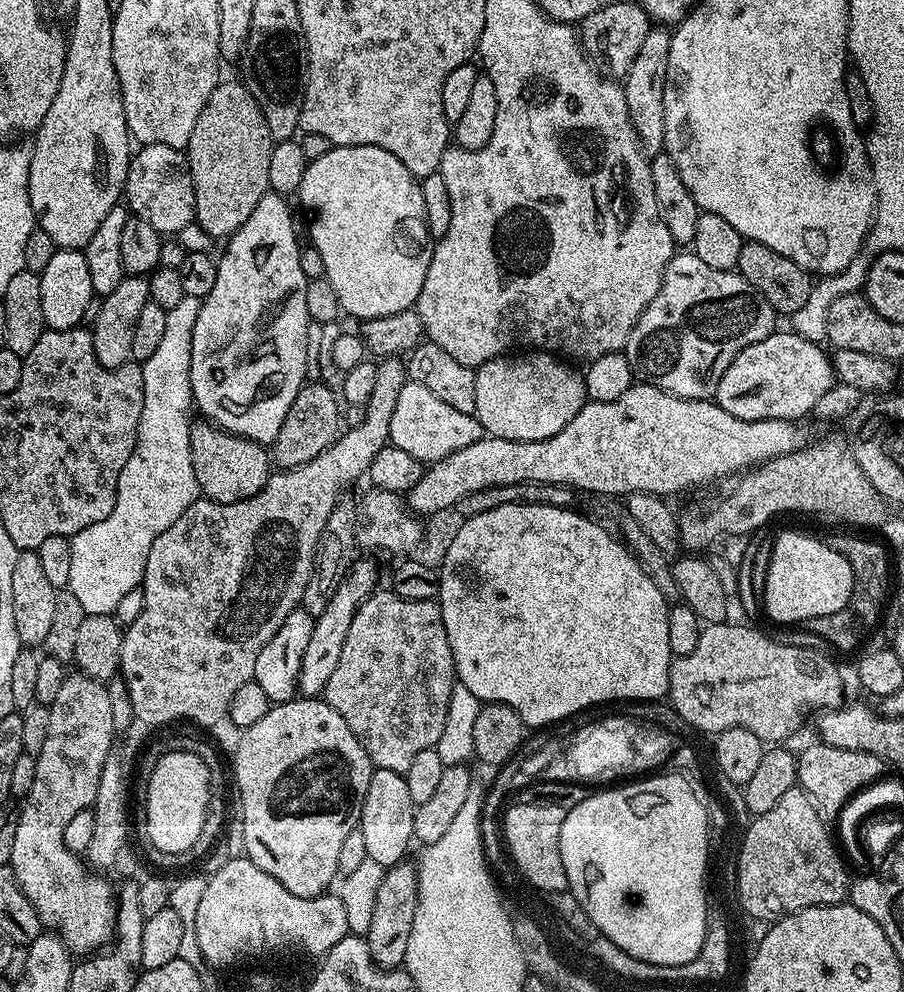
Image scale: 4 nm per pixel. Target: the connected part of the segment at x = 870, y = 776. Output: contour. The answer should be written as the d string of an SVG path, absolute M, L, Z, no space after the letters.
M815 742L803 753L799 753L796 775L799 787L807 792L821 813L839 814L848 801L867 786L874 784L885 775L886 762L881 756L875 756L862 750L846 750L838 746L830 746L823 742Z

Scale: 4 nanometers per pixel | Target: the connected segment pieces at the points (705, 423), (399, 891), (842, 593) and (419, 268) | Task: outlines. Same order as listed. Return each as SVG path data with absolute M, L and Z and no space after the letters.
M643 382L633 383L622 398L614 402L586 402L582 410L558 434L545 440L507 440L485 435L484 439L446 454L446 458L435 460L424 472L417 484L406 493L409 508L421 518L435 512L455 509L470 494L494 486L515 484L562 484L573 490L597 492L600 496L627 498L635 492L672 498L675 492L687 488L700 488L712 484L723 476L735 477L745 470L767 464L780 456L786 456L801 447L800 432L790 420L743 420L726 414L722 406L712 400L687 400L678 398L666 390Z
M401 862L387 869L378 886L378 894L374 894L374 910L370 914L370 926L366 933L366 939L370 946L370 958L379 968L396 970L403 965L406 958L406 945L410 942L410 930L414 926L414 910L418 904L418 874L416 865L412 862Z
M784 532L775 537L772 546L762 608L768 611L770 619L780 624L799 625L808 618L847 609L852 602L853 586L850 562L827 542L815 540L804 532Z
M333 146L329 152L322 154L322 158L309 163L306 178L302 178L298 200L301 200L312 211L313 220L308 224L308 232L312 235L312 244L316 247L317 254L320 255L324 276L328 279L328 284L332 287L332 292L336 295L336 300L340 303L342 311L357 316L357 321L363 322L374 318L386 318L386 314L398 314L415 305L418 294L422 290L422 282L426 282L426 270L430 270L430 258L434 244L428 235L426 206L422 202L420 180L412 176L410 170L406 170L406 166L402 166L402 162L398 162L398 158L394 158L394 154L390 154L378 146L346 146L345 148Z

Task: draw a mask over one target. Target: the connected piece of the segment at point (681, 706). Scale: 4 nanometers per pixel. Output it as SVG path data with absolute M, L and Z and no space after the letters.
M725 622L723 624L709 624L701 627L698 646L690 650L690 654L677 656L673 659L672 669L668 675L668 694L667 699L672 700L672 708L689 724L692 728L697 728L700 732L709 732L715 734L722 730L731 728L745 728L750 730L750 734L758 734L758 738L765 742L784 742L787 736L792 736L804 724L808 712L819 714L830 708L841 707L845 703L844 680L840 677L840 672L836 669L836 664L828 656L823 656L820 652L815 652L812 648L799 648L796 644L779 644L776 640L771 640L764 632L759 632L756 628L747 628L744 624L732 624Z

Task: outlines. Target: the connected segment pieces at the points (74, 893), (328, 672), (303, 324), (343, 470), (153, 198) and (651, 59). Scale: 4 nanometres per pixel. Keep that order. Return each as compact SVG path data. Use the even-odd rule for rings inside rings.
M83 674L69 675L66 682L62 682L62 691L58 693L58 698L54 698L54 702L50 705L50 731L46 737L46 742L42 745L42 750L36 755L36 769L34 770L34 786L30 786L30 794L23 797L22 804L24 808L19 809L20 821L18 822L18 830L14 834L14 854L12 855L12 863L10 871L12 871L11 879L18 886L22 886L22 894L26 894L26 898L30 898L30 902L34 906L34 910L38 910L38 918L41 925L45 929L51 930L55 935L59 936L73 954L95 954L101 948L112 943L116 935L116 901L118 899L117 889L112 888L112 884L107 880L107 875L97 874L77 853L72 852L66 846L64 835L66 834L66 826L70 822L70 818L74 818L74 814L89 811L92 803L96 800L98 794L98 778L102 778L102 766L106 762L109 752L113 751L114 744L114 722L110 718L110 694L107 687L99 680L91 680L90 677Z
M353 559L348 571L344 573L343 580L334 589L334 598L330 600L326 610L314 619L314 630L310 634L310 643L306 645L306 650L302 654L302 667L298 670L296 679L296 690L301 697L323 697L326 682L330 682L334 669L338 667L342 646L346 642L346 634L350 631L350 622L354 622L354 614L360 608L360 604L366 602L377 588L375 562Z
M269 190L262 198L262 202L258 202L258 206L254 206L254 214L250 214L250 218L246 218L246 222L242 222L242 226L227 241L228 244L224 248L224 257L219 257L216 269L218 270L218 279L214 281L214 290L210 290L210 294L205 296L200 309L198 310L198 322L194 322L194 342L192 343L192 361L190 362L190 382L192 383L192 399L195 407L198 409L205 421L211 422L218 428L224 429L226 432L232 433L234 436L244 436L248 440L253 440L259 444L268 446L278 438L278 430L282 430L282 422L286 418L286 410L290 410L290 402L294 402L294 398L298 394L298 390L304 387L308 372L308 280L304 277L304 268L300 265L300 244L296 241L296 224L292 221L292 212L288 209L289 201L285 197L279 196L277 192Z
M384 358L376 364L376 373L374 374L374 391L370 394L370 402L365 404L366 418L363 423L353 428L348 428L343 434L336 437L334 443L318 458L312 458L297 468L286 468L276 470L269 475L266 486L258 490L250 498L242 502L214 502L207 498L201 498L170 526L170 530L162 530L158 538L154 538L154 546L150 546L150 558L146 558L146 570L144 571L144 609L138 618L134 618L132 624L124 628L124 641L122 642L122 654L120 655L119 675L123 676L130 702L134 706L134 714L139 723L144 724L168 724L171 720L193 720L196 724L216 724L222 721L228 715L230 698L234 698L235 692L240 689L244 683L250 682L254 674L254 662L258 662L258 654L262 654L262 646L278 634L278 626L286 622L286 618L293 610L301 607L304 591L312 581L312 569L316 566L316 547L322 538L322 530L326 526L326 518L334 510L334 506L339 504L344 492L359 476L363 477L367 473L370 462L378 455L378 450L389 447L390 441L390 418L394 418L394 406L398 402L398 394L402 394L402 386L409 383L408 370L405 361L400 358Z
M145 144L139 151L129 163L128 181L124 183L127 207L135 219L150 222L161 234L180 234L176 232L196 219L194 182L188 169L188 157L181 149L161 144Z
M654 26L642 41L638 58L630 62L630 70L622 77L622 87L626 94L626 106L630 106L630 122L640 139L640 147L649 157L664 152L664 79L666 66L670 62L670 42L672 32L664 26Z

